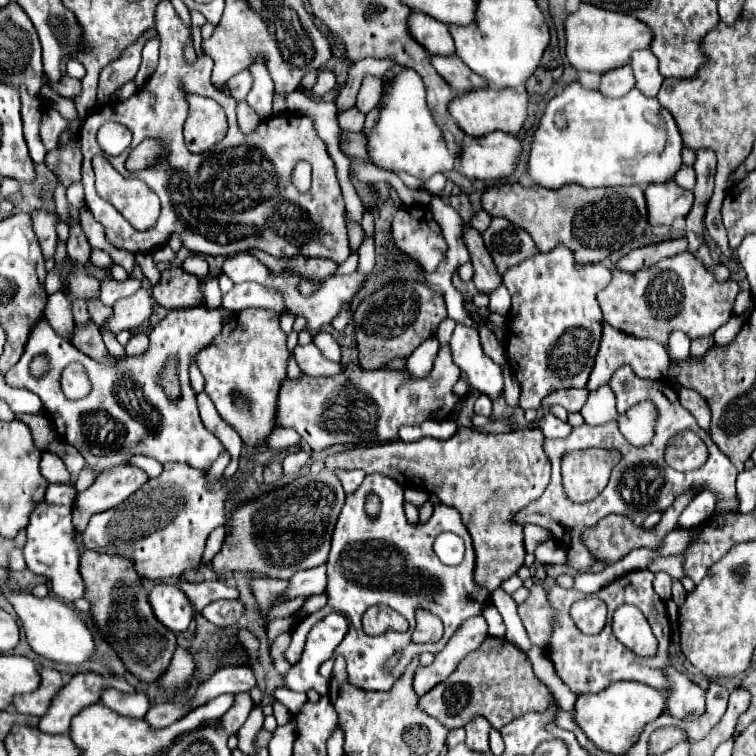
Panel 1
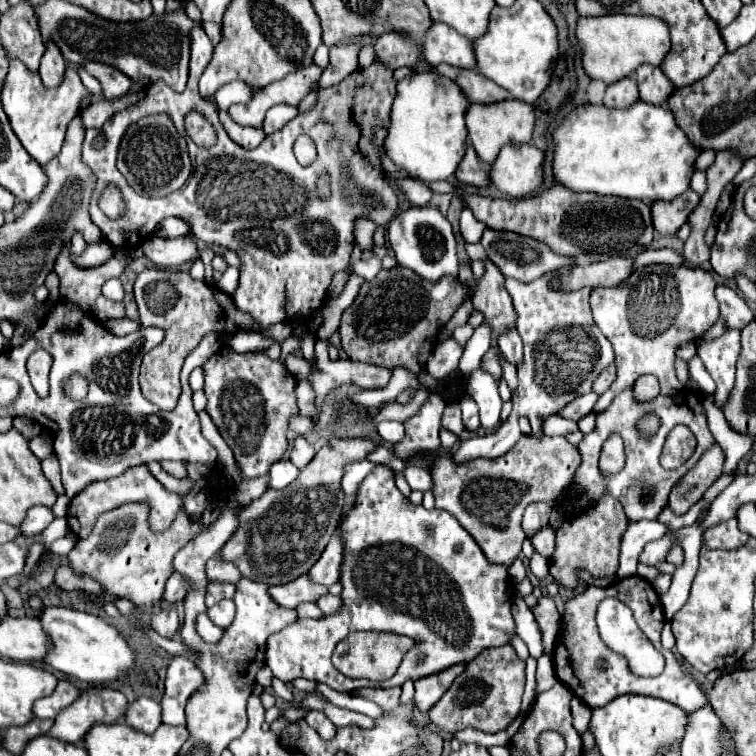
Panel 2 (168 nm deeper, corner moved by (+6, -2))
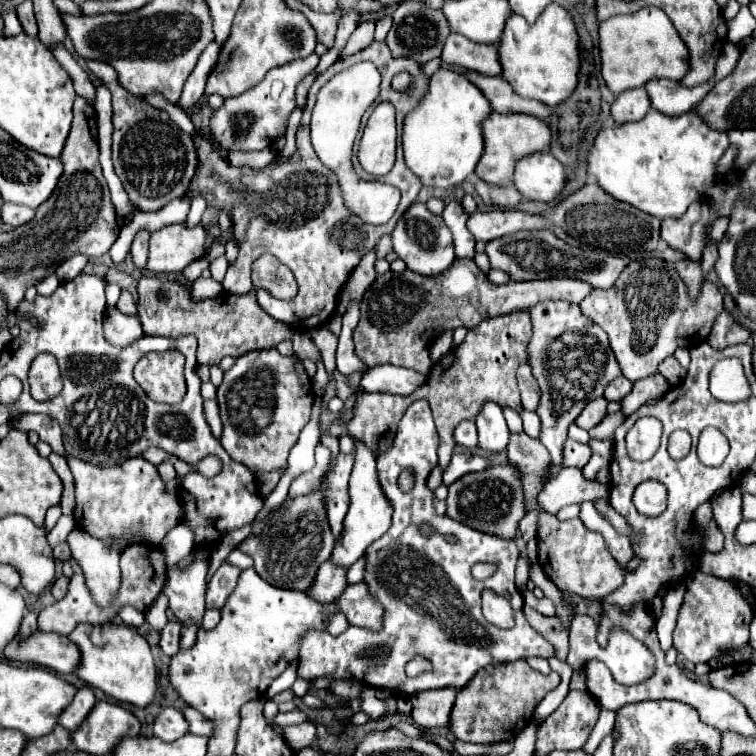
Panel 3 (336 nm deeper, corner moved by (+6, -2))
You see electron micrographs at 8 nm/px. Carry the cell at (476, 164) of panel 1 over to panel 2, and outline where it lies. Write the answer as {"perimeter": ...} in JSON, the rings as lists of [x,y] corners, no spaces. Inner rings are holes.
{"perimeter":[[[508,144],[500,150],[490,174],[500,192],[524,198],[544,182],[544,152],[532,144]]]}

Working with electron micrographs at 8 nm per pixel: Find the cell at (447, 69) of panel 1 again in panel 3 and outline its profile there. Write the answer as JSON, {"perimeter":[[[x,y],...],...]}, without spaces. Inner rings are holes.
{"perimeter":[[[464,72],[464,76],[468,76],[468,80],[472,80],[472,84],[476,84],[484,92],[484,96],[492,104],[494,112],[500,112],[500,114],[524,112],[524,114],[532,114],[540,120],[546,120],[550,114],[550,108],[546,104],[516,96],[512,86],[508,86],[508,82],[502,76],[484,76],[478,72]]]}

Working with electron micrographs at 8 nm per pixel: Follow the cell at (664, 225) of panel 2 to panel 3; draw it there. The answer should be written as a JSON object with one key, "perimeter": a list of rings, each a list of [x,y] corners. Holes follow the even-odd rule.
{"perimeter":[[[690,204],[680,220],[664,220],[660,236],[668,246],[684,252],[690,258],[700,258],[706,242],[706,224],[710,222],[708,204]]]}

